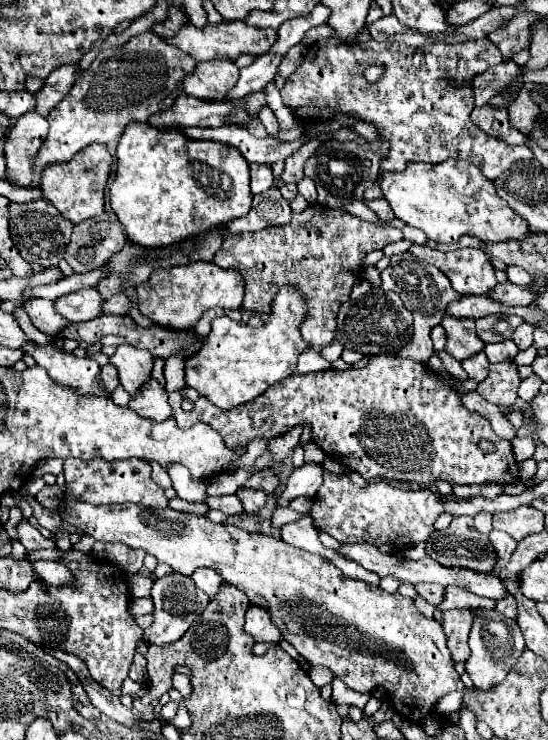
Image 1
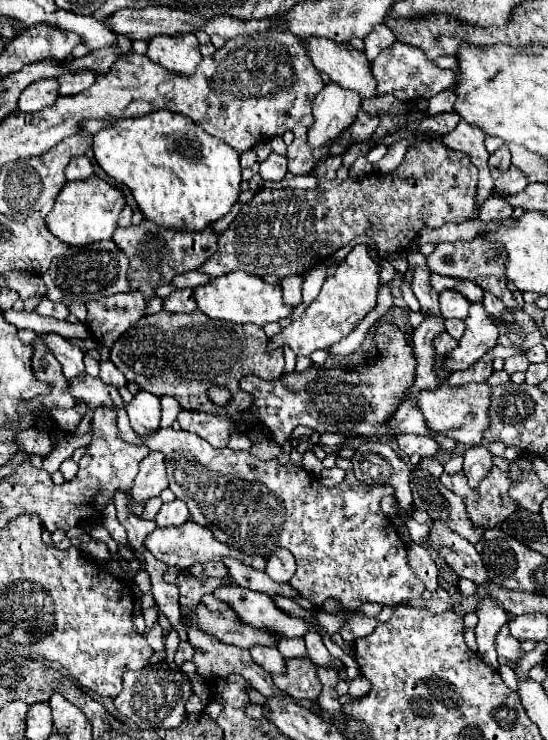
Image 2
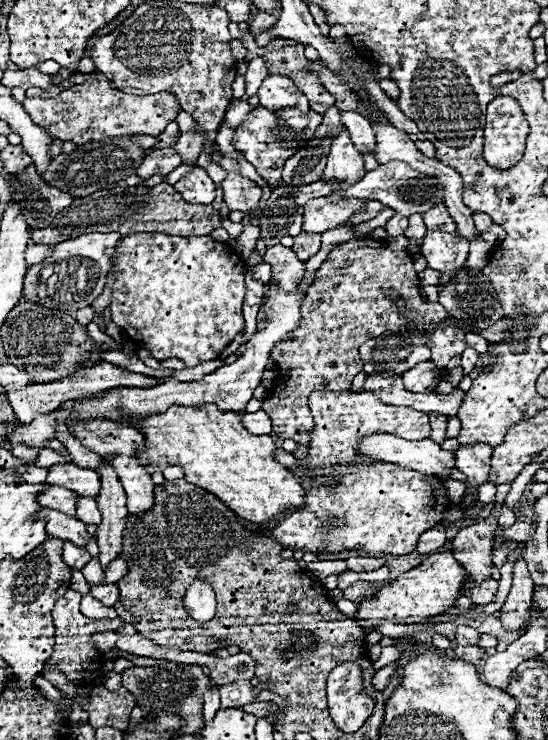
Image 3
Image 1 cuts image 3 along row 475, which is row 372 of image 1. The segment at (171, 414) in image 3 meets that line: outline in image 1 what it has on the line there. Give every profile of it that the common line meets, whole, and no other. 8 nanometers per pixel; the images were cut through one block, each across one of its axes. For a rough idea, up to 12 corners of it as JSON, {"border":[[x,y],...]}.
{"border":[[302,294],[262,330],[216,318],[186,384],[222,410],[294,374]]}

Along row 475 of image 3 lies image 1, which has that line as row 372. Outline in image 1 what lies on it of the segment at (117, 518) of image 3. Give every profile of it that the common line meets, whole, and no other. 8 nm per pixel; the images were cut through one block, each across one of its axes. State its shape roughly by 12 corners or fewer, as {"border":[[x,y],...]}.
{"border":[[112,364],[100,368],[100,386],[112,394],[120,386]]}

